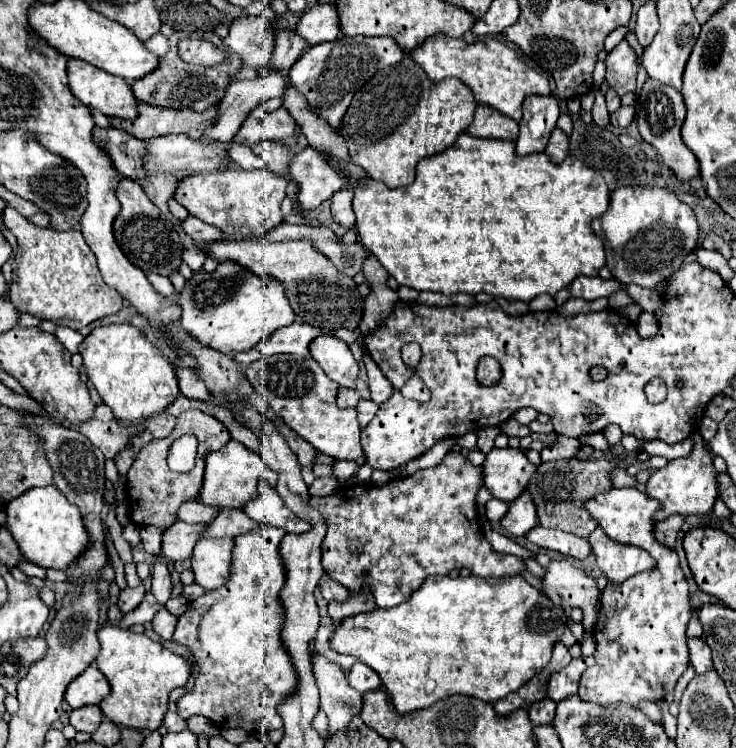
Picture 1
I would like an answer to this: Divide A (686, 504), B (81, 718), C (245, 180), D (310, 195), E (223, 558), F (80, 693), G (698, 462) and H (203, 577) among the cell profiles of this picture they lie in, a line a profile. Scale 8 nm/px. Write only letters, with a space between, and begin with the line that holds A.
A G
B
C
D
E H
F

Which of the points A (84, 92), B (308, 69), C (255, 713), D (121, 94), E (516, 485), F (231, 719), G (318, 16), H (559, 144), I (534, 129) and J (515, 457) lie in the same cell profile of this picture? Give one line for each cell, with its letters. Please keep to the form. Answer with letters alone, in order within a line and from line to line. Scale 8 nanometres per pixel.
A D
B
C F
E J
G
H
I

